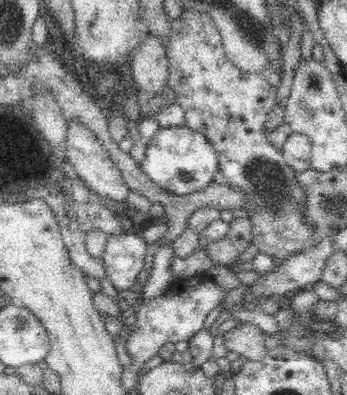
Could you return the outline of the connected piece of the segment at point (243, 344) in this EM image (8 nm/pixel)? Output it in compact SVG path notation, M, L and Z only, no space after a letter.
M251 323L238 324L224 334L227 351L253 361L262 360L267 355L266 338L267 334Z

